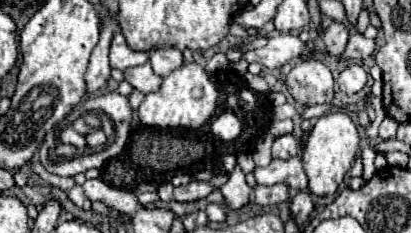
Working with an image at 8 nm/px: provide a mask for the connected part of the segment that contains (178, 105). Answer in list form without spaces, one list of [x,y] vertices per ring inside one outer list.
[[[186,63],[168,77],[164,77],[162,87],[144,97],[138,107],[140,121],[148,127],[202,127],[216,112],[218,91],[208,79],[206,71],[198,63]]]

